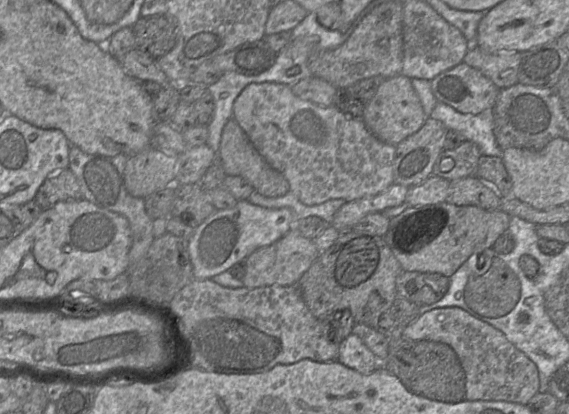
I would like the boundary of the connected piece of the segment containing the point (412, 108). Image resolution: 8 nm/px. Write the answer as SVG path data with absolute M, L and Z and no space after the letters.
M402 74L385 79L375 95L364 103L362 120L374 136L389 145L396 146L408 136L416 133L428 118L424 114L411 79Z

